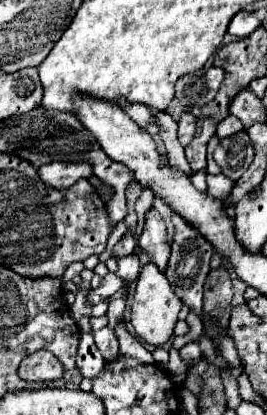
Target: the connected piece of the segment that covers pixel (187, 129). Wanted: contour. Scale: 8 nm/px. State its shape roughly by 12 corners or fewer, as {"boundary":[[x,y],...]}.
{"boundary":[[184,113],[178,121],[178,141],[186,147],[196,131],[192,113]]}

